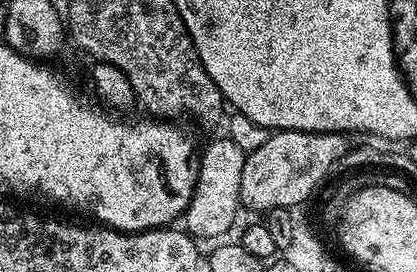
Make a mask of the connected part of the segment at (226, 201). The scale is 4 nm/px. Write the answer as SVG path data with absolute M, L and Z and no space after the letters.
M216 139L198 161L196 185L182 221L193 238L214 239L226 234L234 225L240 204L242 170L247 152L232 139Z

